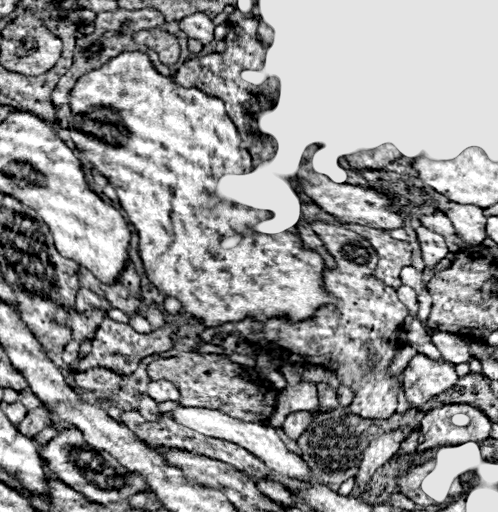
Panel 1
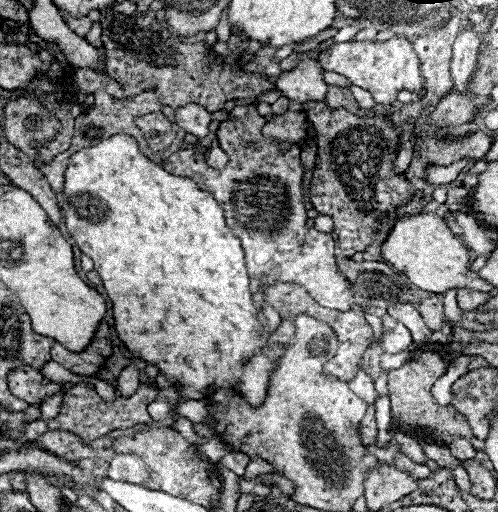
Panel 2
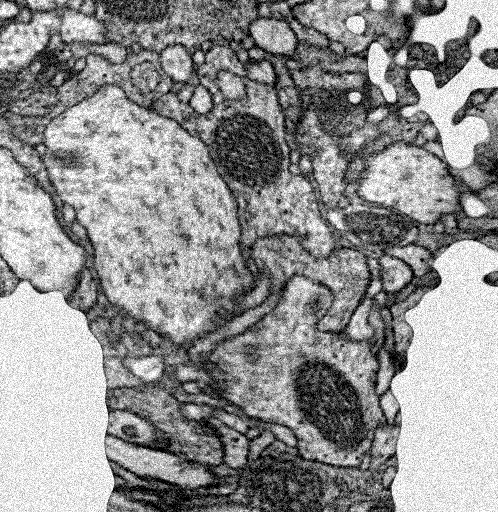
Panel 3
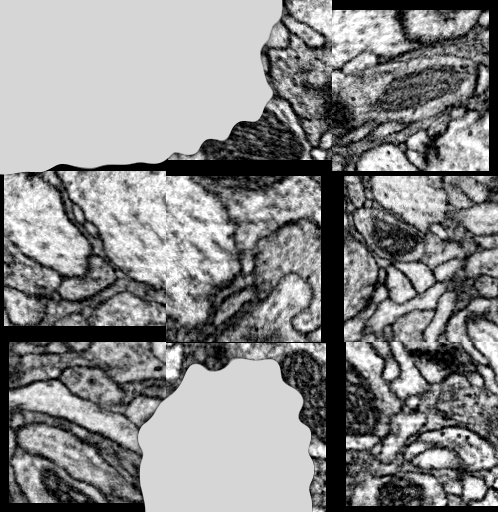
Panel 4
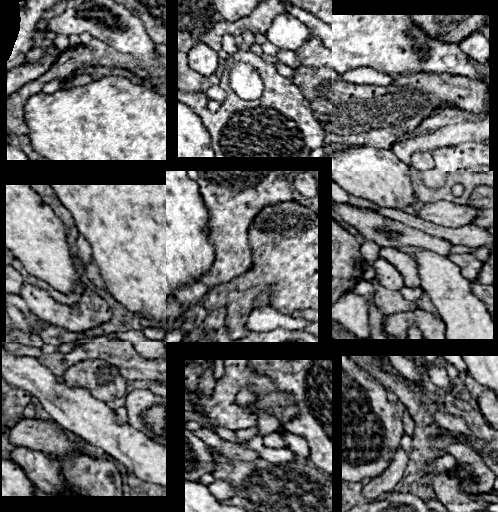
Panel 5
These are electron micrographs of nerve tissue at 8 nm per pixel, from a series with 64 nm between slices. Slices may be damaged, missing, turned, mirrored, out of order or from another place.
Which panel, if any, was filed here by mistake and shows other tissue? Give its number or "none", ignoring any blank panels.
none

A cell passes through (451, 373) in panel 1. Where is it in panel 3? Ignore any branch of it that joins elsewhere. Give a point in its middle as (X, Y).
(386, 440)

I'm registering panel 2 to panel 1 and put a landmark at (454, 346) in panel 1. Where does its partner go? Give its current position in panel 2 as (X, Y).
(416, 450)

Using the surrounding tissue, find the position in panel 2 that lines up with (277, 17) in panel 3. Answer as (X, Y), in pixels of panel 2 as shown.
(305, 64)

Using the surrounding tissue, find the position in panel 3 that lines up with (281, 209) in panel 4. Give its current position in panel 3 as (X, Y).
(274, 213)

